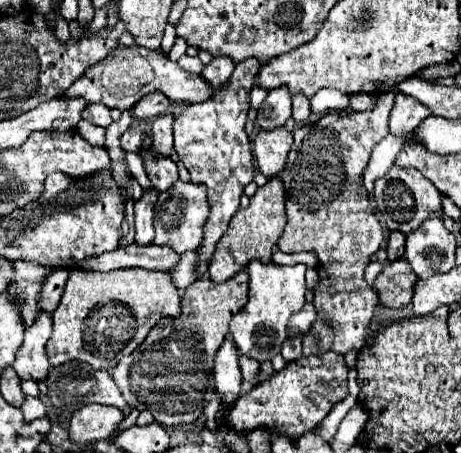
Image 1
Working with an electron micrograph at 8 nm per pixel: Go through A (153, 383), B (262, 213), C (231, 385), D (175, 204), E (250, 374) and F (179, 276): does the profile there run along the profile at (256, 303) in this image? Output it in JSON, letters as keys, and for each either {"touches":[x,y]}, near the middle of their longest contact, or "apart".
{"A":{"touches":[245,300]},"B":{"touches":[259,260]},"C":{"touches":[234,343]},"D":"apart","E":{"touches":[251,357]},"F":"apart"}

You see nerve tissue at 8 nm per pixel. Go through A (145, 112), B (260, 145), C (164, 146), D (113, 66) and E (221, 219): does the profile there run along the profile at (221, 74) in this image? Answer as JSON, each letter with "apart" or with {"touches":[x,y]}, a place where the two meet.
{"A":"apart","B":"apart","C":"apart","D":{"touches":[208,81]},"E":{"touches":[231,74]}}

